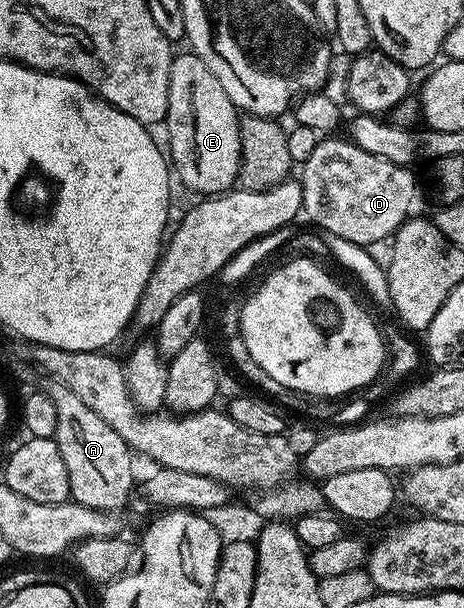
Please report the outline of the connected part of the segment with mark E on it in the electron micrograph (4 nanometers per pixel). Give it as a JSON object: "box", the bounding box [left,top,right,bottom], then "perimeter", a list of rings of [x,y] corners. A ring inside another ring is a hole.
{"box":[163,50,241,198],"perimeter":[[[193,50],[188,52],[178,51],[174,55],[171,62],[171,78],[169,79],[169,89],[167,90],[167,114],[163,121],[163,128],[169,131],[169,148],[167,144],[167,156],[171,161],[172,167],[175,169],[175,176],[182,180],[187,187],[193,192],[201,192],[202,197],[208,198],[216,196],[223,192],[228,192],[238,183],[241,175],[241,120],[239,119],[239,110],[231,102],[231,98],[227,98],[227,90],[223,90],[223,86],[220,84],[215,74],[207,68],[203,58],[196,54]]]}

